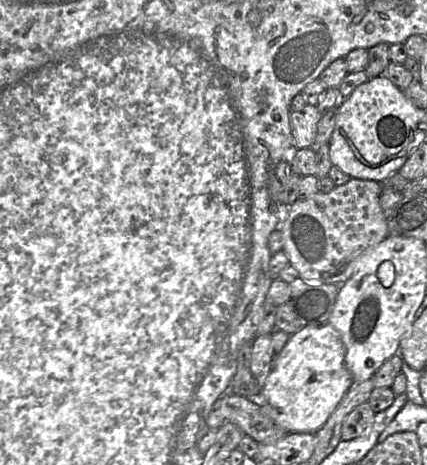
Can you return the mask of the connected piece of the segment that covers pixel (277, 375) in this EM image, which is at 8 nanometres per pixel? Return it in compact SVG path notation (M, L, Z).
M328 322L305 326L290 335L274 359L261 391L260 404L287 433L315 434L336 409L354 380L345 363L340 333Z

